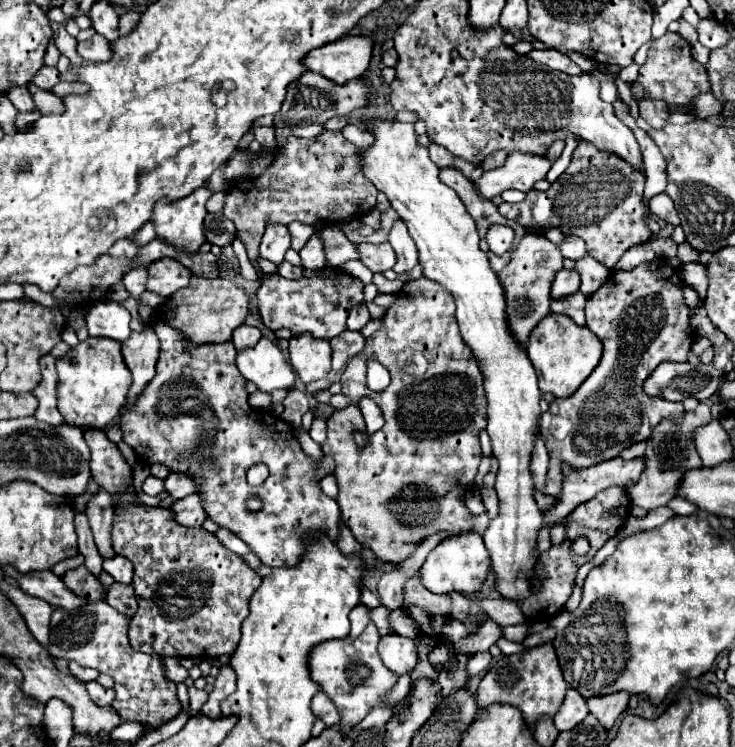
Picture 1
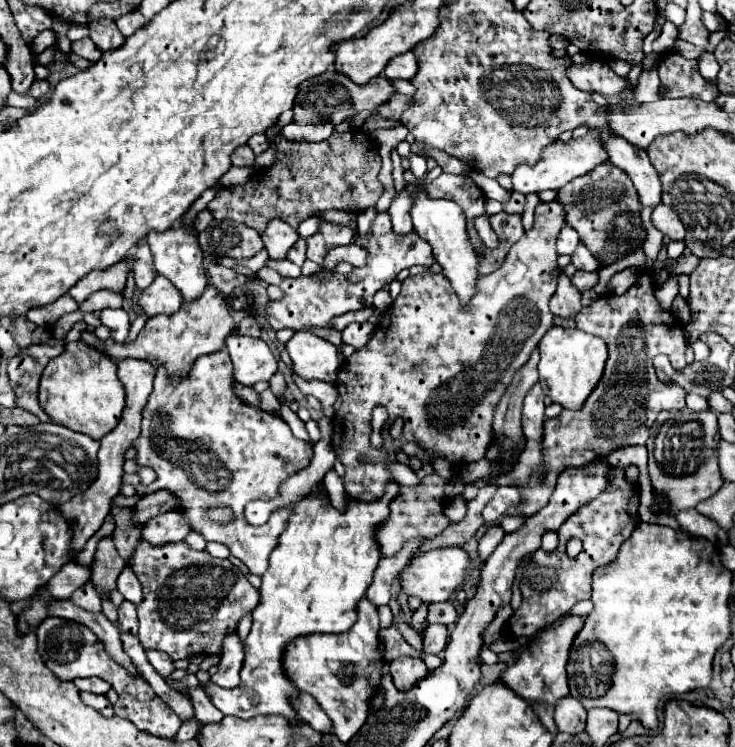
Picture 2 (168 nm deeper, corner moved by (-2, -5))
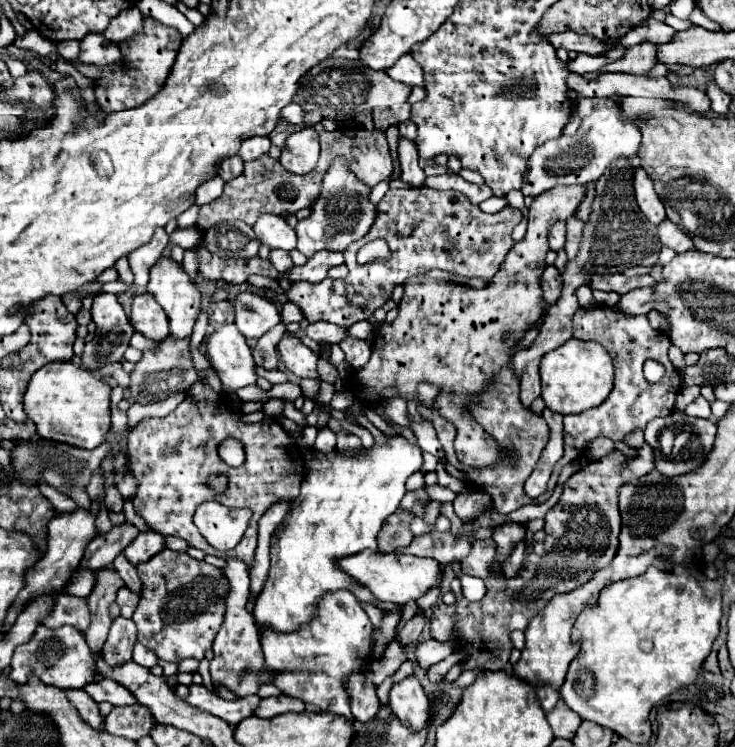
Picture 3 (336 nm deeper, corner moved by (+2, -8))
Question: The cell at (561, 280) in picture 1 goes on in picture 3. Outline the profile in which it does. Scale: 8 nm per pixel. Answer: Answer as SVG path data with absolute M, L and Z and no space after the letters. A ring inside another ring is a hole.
M620 273L610 275L608 281L602 279L594 279L592 281L592 289L602 289L602 291L616 291L618 295L624 295L636 287L646 287L654 283L654 279L650 275L640 275L640 277L624 277Z

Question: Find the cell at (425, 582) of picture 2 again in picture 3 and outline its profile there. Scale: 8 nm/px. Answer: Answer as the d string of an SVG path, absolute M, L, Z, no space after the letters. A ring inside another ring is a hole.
M366 549L362 553L342 557L338 561L338 567L344 573L348 573L358 585L370 589L370 593L376 599L396 603L396 605L404 605L412 599L420 599L440 579L438 561L426 559L426 557L422 559L422 557L414 557L414 555L404 555L404 553L382 553L382 551Z

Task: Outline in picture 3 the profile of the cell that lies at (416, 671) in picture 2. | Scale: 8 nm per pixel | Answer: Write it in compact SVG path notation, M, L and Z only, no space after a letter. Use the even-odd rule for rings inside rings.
M414 675L390 689L390 707L394 715L412 731L422 731L430 721L430 699Z

